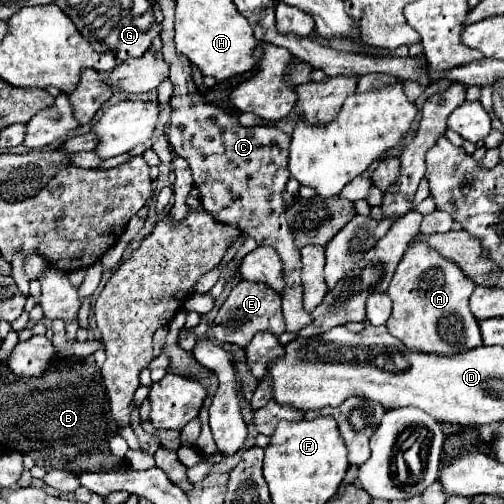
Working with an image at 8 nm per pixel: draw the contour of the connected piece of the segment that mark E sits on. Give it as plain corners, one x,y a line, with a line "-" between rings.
240,281
238,285
232,287
230,295
222,303
222,307
212,323
212,333
220,343
236,343
238,347
246,347
250,343
250,339
260,331
268,331
276,337
286,331
284,317
282,317
282,297
276,295
264,283

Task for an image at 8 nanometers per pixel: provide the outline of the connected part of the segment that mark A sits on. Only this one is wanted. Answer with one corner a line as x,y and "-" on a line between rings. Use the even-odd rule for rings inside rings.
416,239
408,245
388,285
392,317
386,327
404,345
424,353
452,353
478,347
482,345
478,321
468,309
468,297
474,287
472,279
456,263
442,257
422,239

